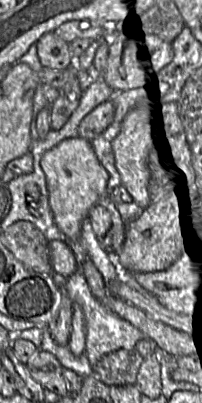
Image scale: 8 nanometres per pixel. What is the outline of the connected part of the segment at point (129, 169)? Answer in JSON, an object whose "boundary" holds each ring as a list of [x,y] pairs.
{"boundary":[[[133,107],[124,117],[120,131],[112,142],[115,165],[120,174],[121,185],[131,195],[133,202],[142,210],[150,204],[149,180],[150,180],[150,149],[152,146],[152,134],[146,126],[146,111],[144,107]]]}

